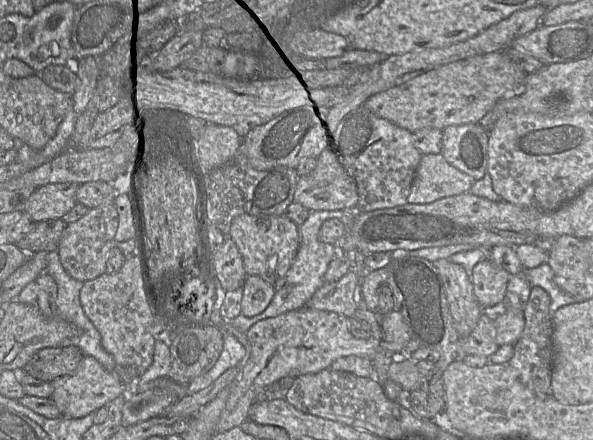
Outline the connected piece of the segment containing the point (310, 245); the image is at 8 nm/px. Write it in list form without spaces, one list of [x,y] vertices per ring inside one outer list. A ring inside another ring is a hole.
[[[321,210],[310,211],[306,221],[298,227],[300,242],[296,257],[294,258],[290,269],[287,271],[282,286],[275,289],[275,294],[268,307],[259,315],[246,317],[242,313],[231,321],[232,325],[239,331],[246,333],[250,327],[265,318],[273,318],[289,311],[298,310],[306,307],[307,302],[314,293],[325,283],[324,274],[329,263],[336,255],[336,249],[329,244],[319,240],[319,231],[327,219],[340,219],[348,212],[355,210]]]

